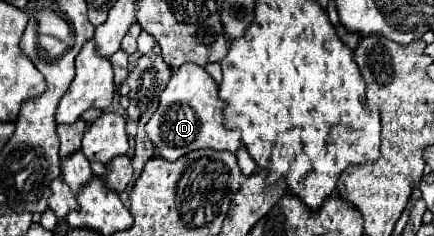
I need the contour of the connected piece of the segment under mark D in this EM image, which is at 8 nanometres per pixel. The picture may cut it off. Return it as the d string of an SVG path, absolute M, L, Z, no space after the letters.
M182 65L172 71L166 89L160 95L160 105L154 117L146 125L148 137L156 145L160 157L166 161L176 161L184 153L196 149L216 149L216 151L236 151L240 147L240 131L230 131L224 127L224 101L218 95L218 83L200 65Z

